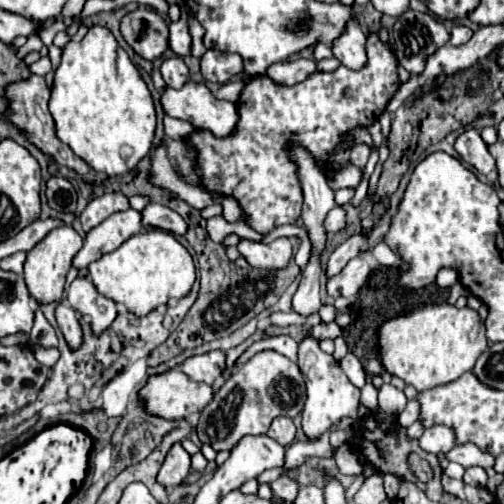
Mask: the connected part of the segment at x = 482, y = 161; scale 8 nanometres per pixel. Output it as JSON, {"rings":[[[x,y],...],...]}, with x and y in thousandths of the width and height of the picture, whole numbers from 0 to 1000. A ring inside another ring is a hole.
{"rings":[[[925,256],[901,284],[901,296],[917,312],[921,323],[937,327],[944,339],[968,347],[984,323],[980,312],[968,304],[968,288],[956,280],[948,256]]]}

